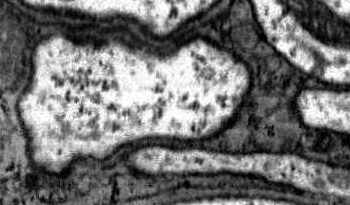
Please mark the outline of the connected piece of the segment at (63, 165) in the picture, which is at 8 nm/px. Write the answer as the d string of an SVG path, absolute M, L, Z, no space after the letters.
M62 34L46 38L34 56L32 84L18 102L20 118L30 138L32 160L50 174L68 170L74 158L108 158L118 146L146 138L202 140L222 130L242 104L250 88L250 72L234 54L216 48L214 44L196 38L176 52L160 56L156 52L130 50L120 40L106 46L76 44Z

